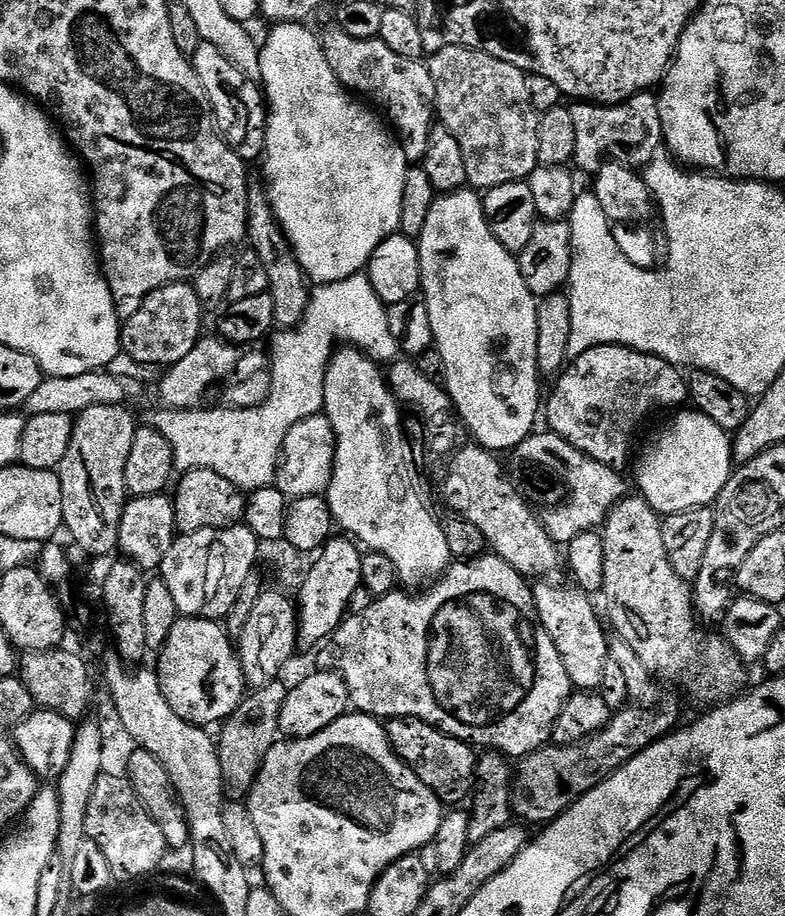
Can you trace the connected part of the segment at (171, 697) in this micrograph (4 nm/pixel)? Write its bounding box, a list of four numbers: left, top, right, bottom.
[158,619,246,729]

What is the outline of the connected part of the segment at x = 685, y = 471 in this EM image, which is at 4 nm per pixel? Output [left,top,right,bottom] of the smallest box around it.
[636,410,734,518]

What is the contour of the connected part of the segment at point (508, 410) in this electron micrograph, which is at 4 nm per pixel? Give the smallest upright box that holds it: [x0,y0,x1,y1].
[418,196,542,454]

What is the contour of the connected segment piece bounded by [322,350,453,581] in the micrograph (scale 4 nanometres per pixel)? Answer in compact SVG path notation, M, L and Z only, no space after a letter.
M360 350L337 351L328 364L322 414L330 422L336 439L332 481L326 493L328 508L333 521L339 527L341 524L349 537L386 557L401 581L431 581L453 559L448 533L432 517L412 481L404 453L400 412L375 367L379 368Z

